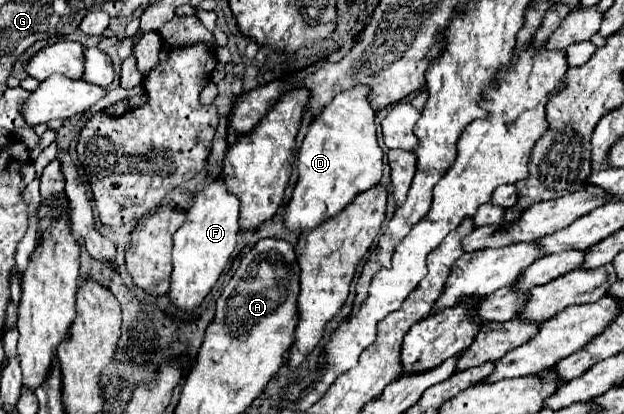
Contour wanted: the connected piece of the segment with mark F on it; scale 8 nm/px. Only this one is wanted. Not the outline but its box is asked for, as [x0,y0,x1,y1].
[170,178,240,310]

